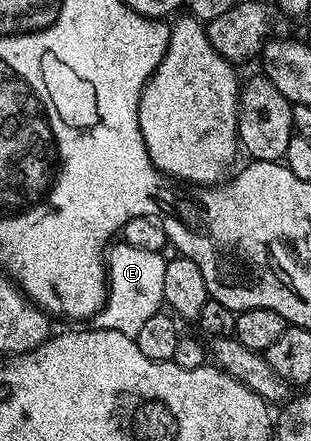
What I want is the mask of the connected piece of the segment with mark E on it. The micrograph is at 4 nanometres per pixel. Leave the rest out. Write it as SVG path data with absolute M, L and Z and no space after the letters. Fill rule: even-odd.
M122 242L110 245L106 253L107 261L107 300L103 309L93 318L96 328L117 330L121 334L134 337L145 326L145 321L153 318L164 307L165 266L167 260L161 252L140 250Z

